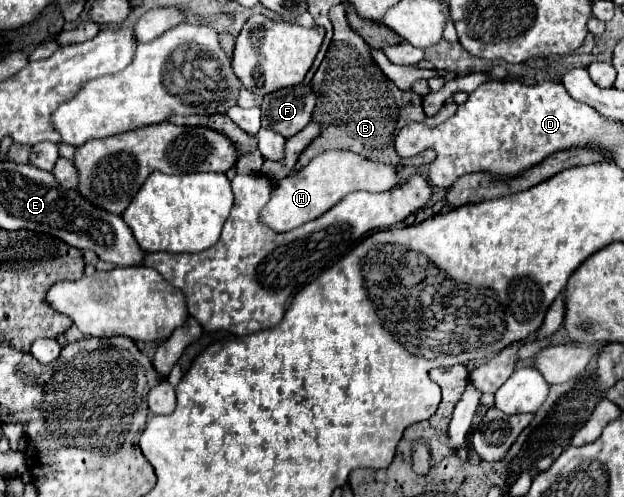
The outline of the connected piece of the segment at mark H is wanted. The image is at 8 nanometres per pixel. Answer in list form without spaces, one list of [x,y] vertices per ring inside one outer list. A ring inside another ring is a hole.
[[[329,150],[315,156],[305,168],[297,170],[295,174],[275,182],[269,204],[261,210],[259,220],[265,226],[269,226],[273,232],[287,232],[297,226],[303,226],[305,222],[319,218],[321,214],[325,214],[339,200],[343,200],[347,194],[355,190],[385,192],[401,182],[403,182],[403,176],[395,166],[367,160],[349,150]]]

